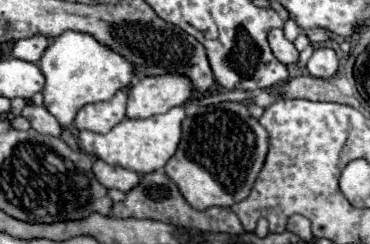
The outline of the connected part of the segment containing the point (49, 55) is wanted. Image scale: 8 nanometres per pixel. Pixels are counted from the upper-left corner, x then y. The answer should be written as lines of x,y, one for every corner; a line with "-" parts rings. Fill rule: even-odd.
64,32
46,48
40,58
40,70
46,78
44,84
44,108
60,122
62,128
68,128
74,122
76,112
100,100
110,100
118,90
126,88
132,82
132,64
128,64
120,54
104,48
88,34

